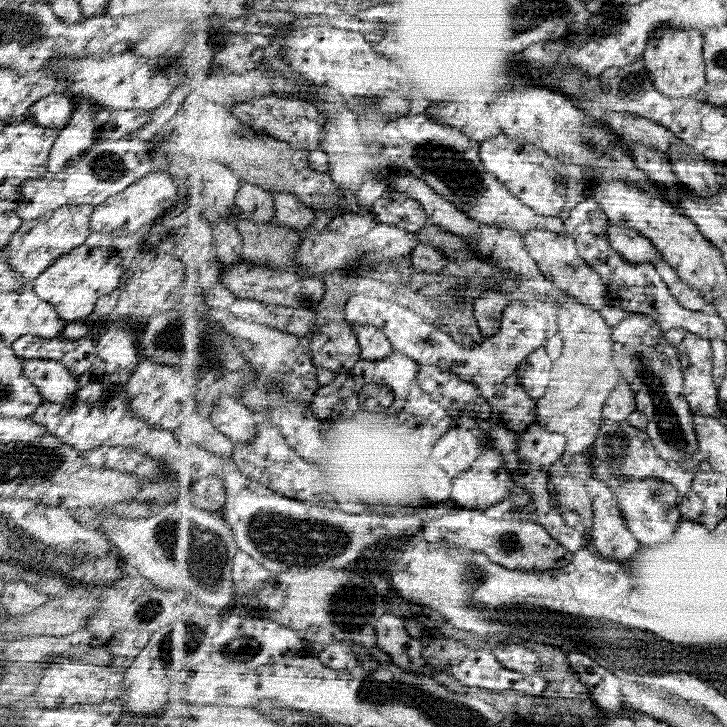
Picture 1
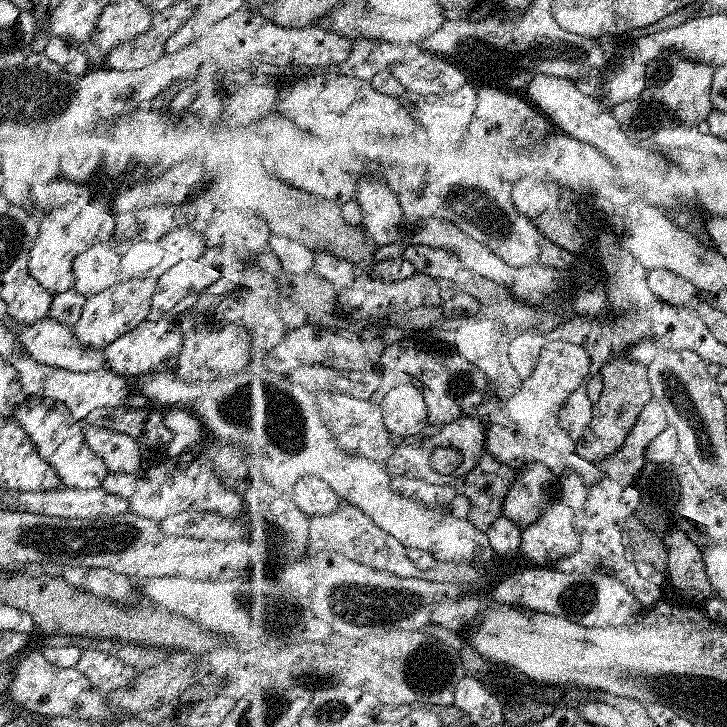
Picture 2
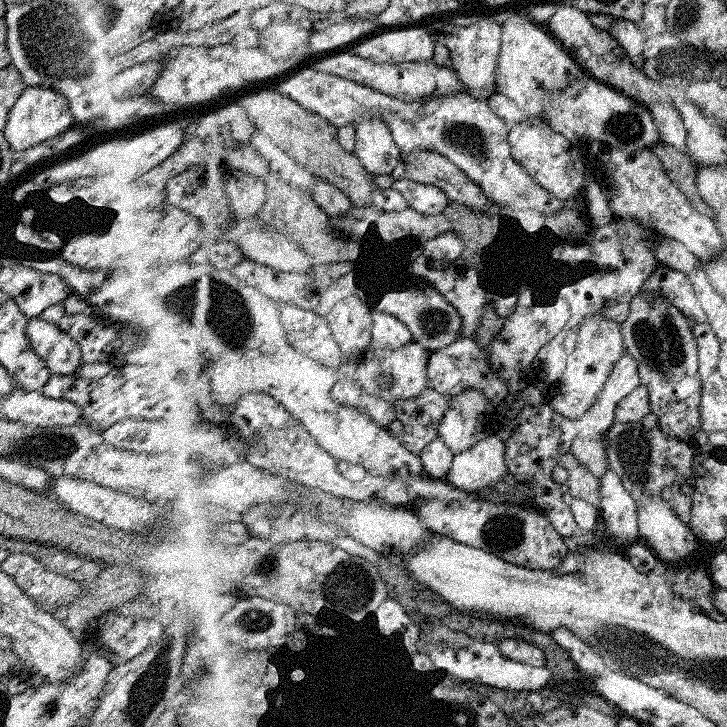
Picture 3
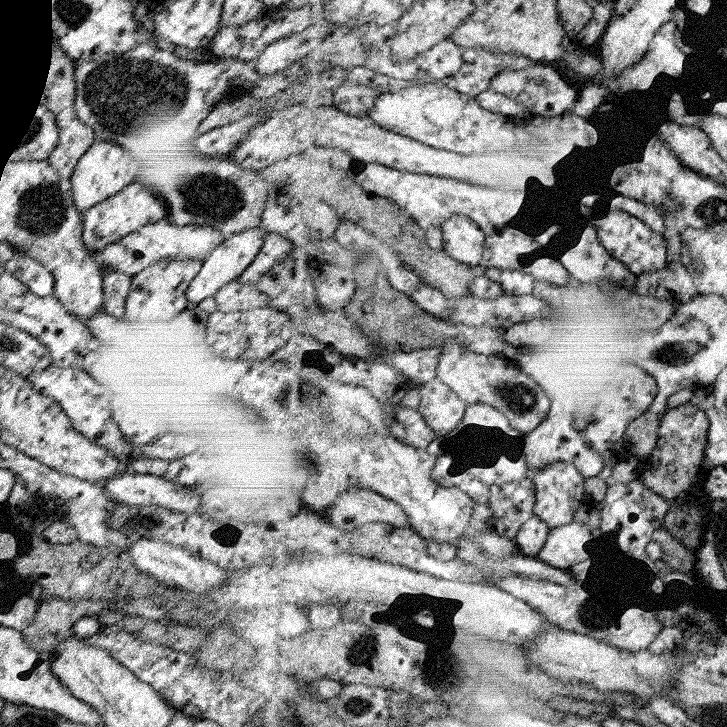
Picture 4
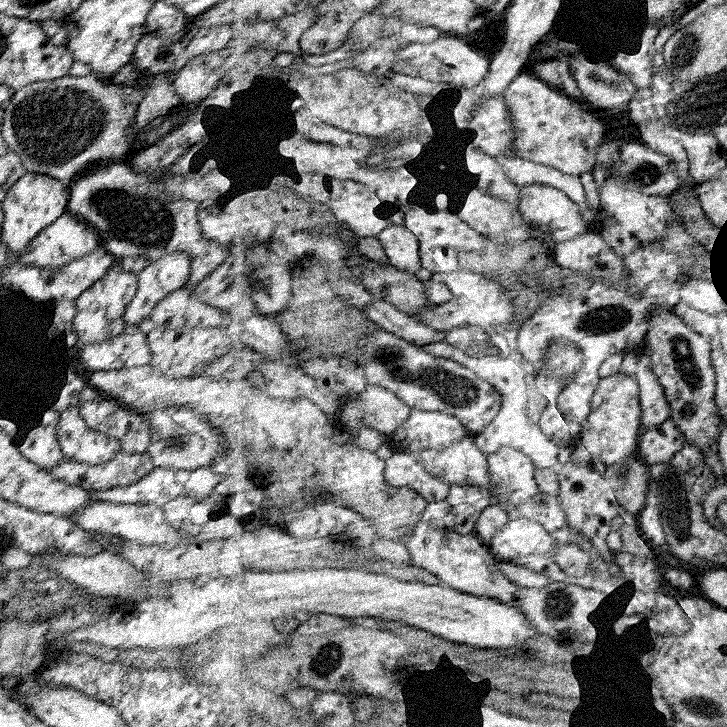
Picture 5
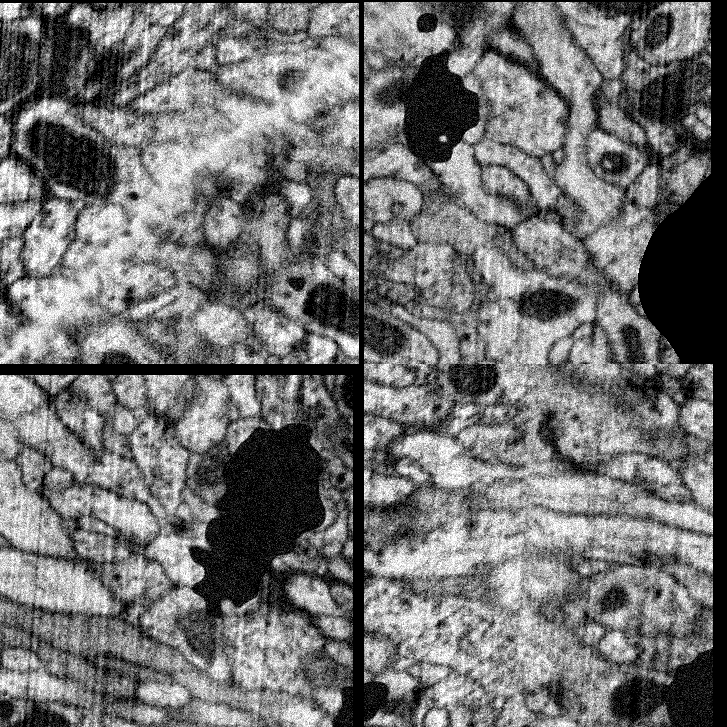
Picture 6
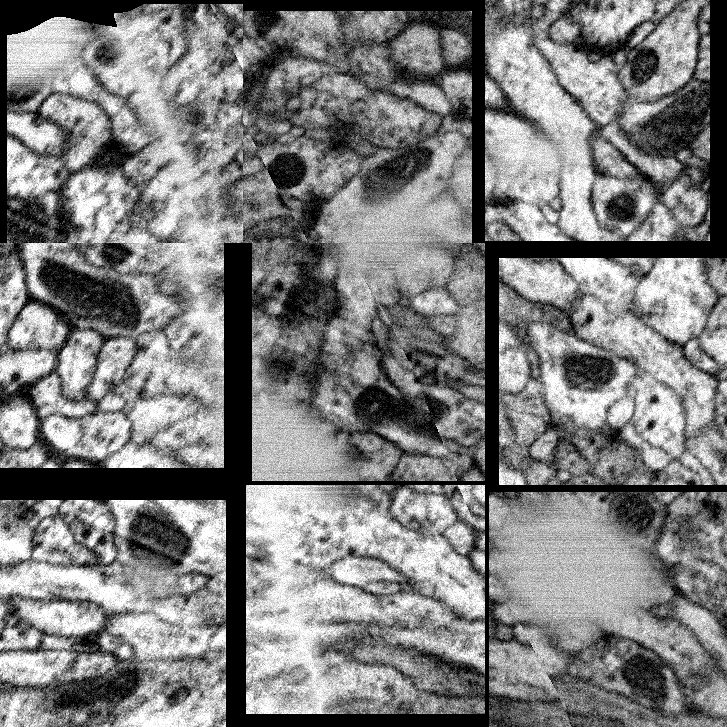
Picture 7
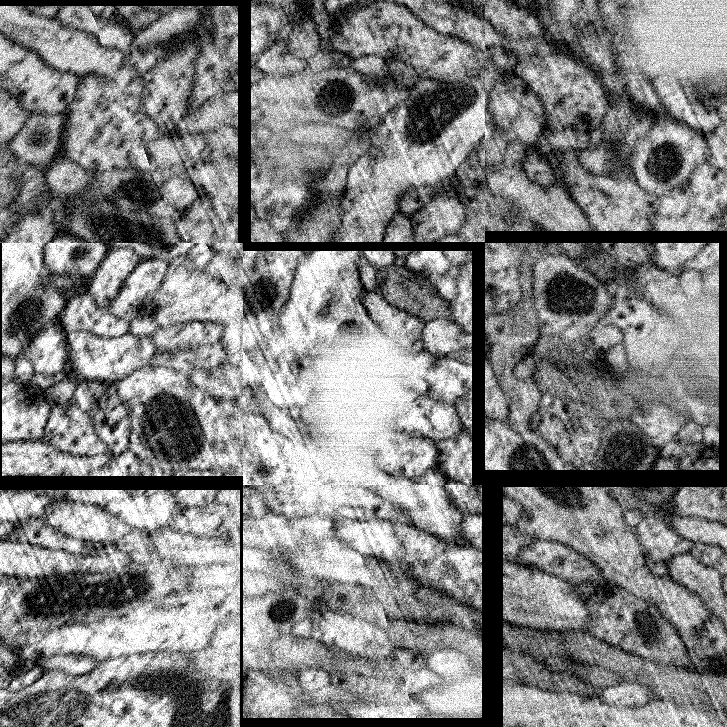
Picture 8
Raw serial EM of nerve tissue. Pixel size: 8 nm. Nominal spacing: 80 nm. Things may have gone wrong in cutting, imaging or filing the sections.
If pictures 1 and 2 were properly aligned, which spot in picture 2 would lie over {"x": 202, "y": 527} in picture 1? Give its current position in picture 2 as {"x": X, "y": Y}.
{"x": 277, "y": 594}

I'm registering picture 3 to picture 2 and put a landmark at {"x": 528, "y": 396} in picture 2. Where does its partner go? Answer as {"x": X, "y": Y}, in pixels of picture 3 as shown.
{"x": 503, "y": 342}

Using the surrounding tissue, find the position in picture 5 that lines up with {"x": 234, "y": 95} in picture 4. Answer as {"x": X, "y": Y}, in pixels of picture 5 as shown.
{"x": 160, "y": 113}

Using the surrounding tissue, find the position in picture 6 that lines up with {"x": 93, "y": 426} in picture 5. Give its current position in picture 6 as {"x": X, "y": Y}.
{"x": 33, "y": 352}

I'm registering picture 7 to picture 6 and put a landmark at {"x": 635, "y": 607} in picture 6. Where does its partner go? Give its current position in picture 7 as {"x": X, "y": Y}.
{"x": 364, "y": 704}

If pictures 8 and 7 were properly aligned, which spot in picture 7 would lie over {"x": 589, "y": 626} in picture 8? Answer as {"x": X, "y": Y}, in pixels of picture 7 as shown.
{"x": 587, "y": 674}

